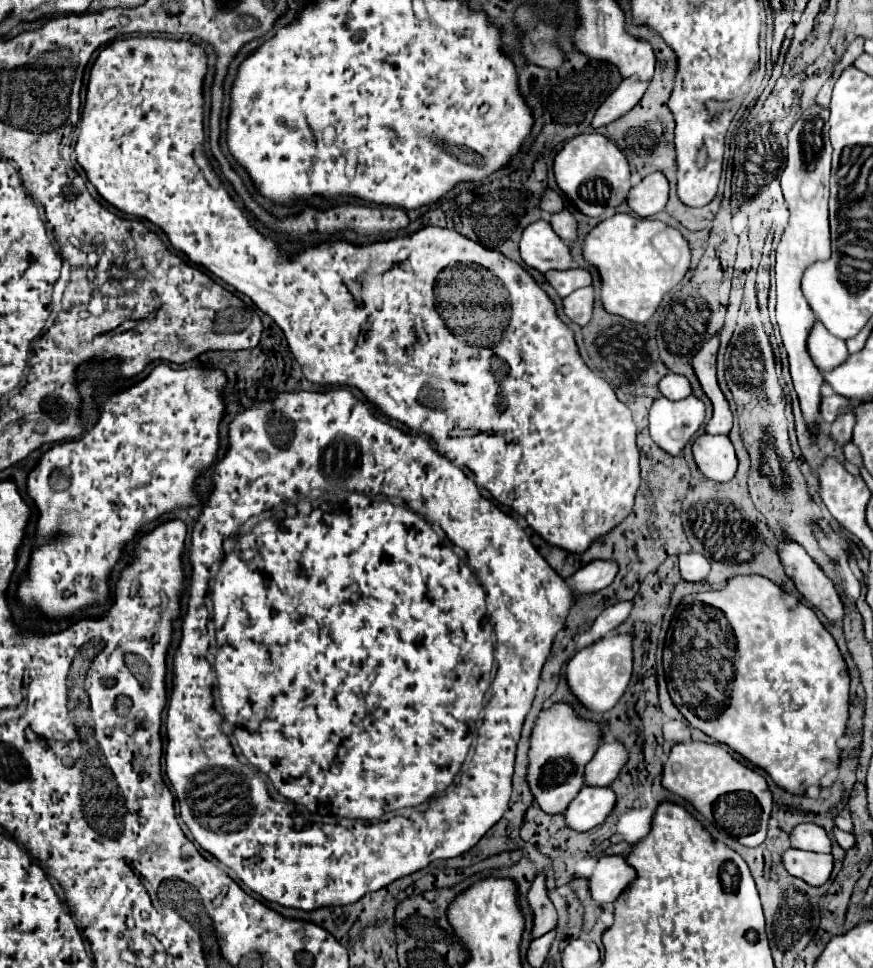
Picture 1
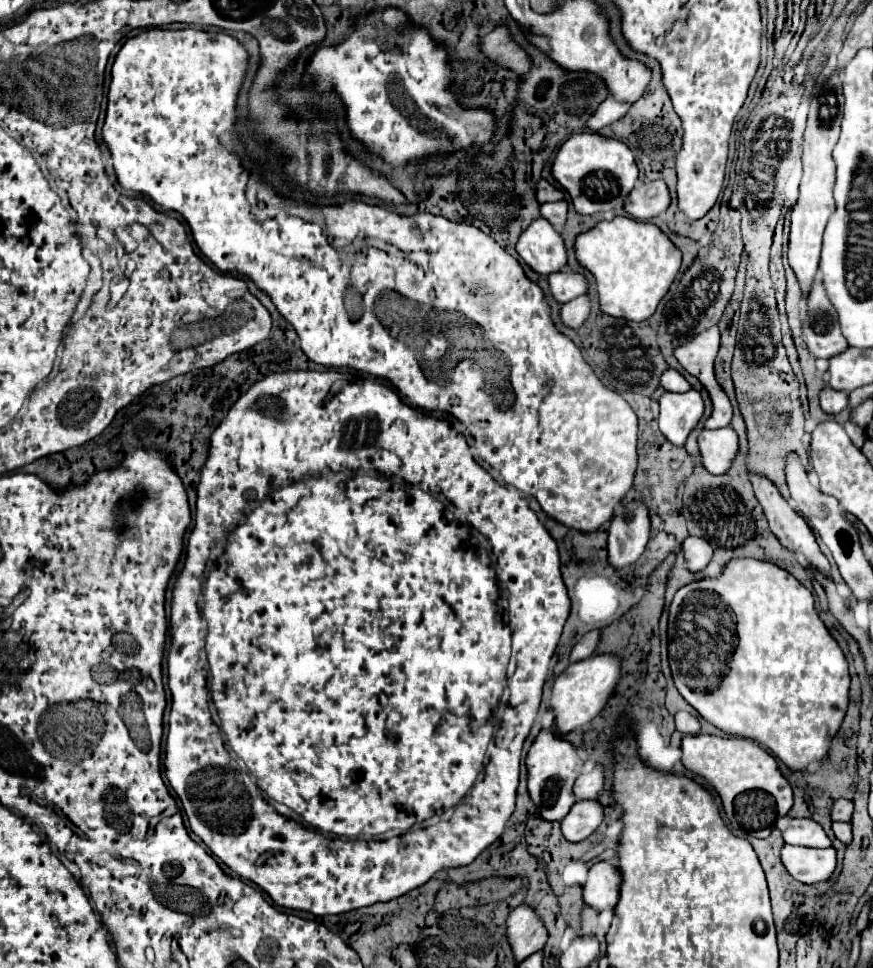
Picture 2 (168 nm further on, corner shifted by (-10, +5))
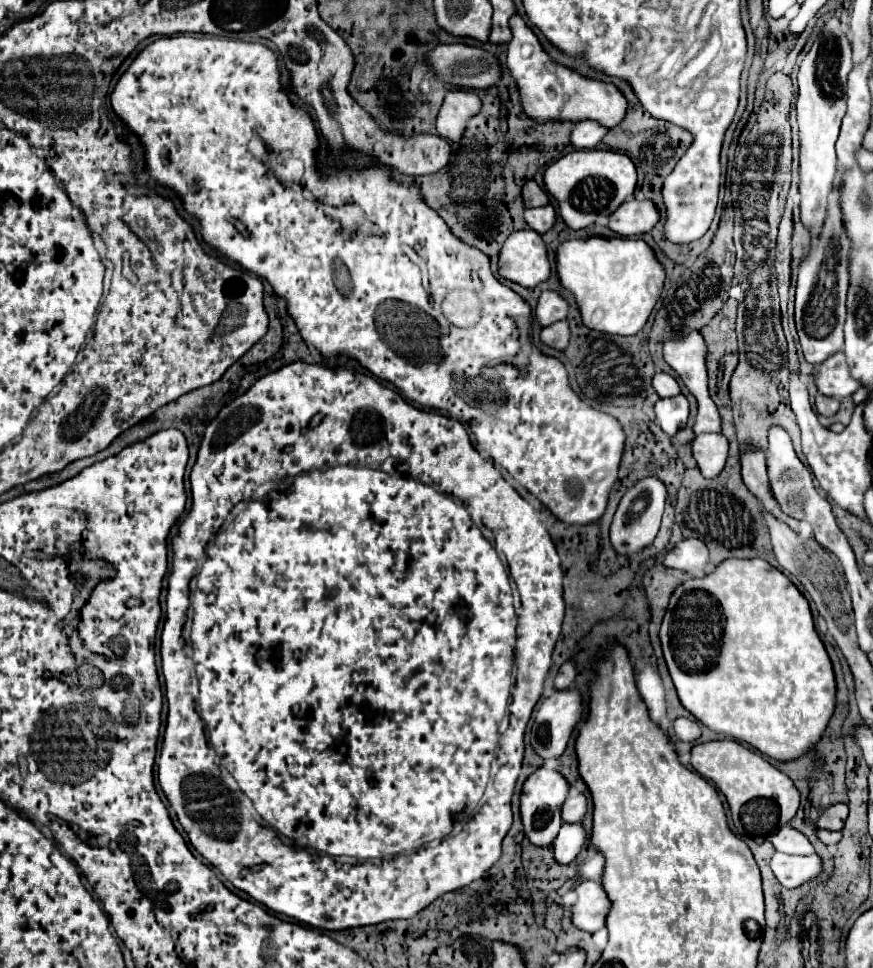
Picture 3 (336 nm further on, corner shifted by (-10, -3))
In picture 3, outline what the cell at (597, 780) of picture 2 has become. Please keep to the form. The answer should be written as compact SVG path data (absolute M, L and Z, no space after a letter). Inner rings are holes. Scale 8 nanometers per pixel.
M576 793L572 797L568 797L564 801L564 807L562 807L562 821L564 823L578 823L584 819L586 815L586 795L584 793Z

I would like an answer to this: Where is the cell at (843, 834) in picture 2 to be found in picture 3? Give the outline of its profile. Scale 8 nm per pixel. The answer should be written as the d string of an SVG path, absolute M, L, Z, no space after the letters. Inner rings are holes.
M818 829L818 839L822 839L830 849L834 849L834 845L842 839L842 833L838 831L826 831L826 829Z

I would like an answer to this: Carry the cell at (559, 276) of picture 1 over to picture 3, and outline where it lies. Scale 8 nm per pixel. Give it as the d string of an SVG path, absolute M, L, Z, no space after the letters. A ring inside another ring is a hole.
M542 291L540 299L538 299L538 307L536 307L536 319L542 327L546 325L552 325L560 319L566 319L568 315L568 301L566 297L562 297L560 293L556 291Z

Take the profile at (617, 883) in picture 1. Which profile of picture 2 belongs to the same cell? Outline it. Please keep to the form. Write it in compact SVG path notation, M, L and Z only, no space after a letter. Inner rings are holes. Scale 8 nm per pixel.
M596 863L588 871L588 881L584 883L582 899L588 907L604 911L614 909L618 903L618 885L620 885L620 873L610 863Z

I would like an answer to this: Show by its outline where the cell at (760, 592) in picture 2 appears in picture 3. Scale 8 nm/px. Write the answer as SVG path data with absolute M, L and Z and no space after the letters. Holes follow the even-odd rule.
M728 559L720 563L714 573L702 579L686 581L680 585L680 591L688 591L688 587L704 587L708 595L716 595L716 599L720 599L724 619L728 619L728 639L724 639L720 667L716 667L712 675L680 675L680 671L676 671L676 663L672 663L668 627L660 629L664 659L680 703L708 729L748 743L776 761L794 761L804 757L804 753L808 753L822 739L836 707L836 675L824 643L814 629L808 599L782 571L762 559Z

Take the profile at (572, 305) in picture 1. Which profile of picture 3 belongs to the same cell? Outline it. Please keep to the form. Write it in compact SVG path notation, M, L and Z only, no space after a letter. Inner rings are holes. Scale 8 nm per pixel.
M562 319L562 321L556 321L548 327L542 329L540 333L540 339L556 349L566 349L568 347L568 341L570 341L570 325L568 325L568 319Z

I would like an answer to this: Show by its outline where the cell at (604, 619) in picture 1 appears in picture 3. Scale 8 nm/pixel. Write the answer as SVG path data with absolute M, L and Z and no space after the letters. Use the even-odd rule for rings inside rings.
M566 661L566 663L560 667L554 685L556 685L556 689L564 689L564 687L570 687L574 679L576 679L576 663L574 663L574 661Z

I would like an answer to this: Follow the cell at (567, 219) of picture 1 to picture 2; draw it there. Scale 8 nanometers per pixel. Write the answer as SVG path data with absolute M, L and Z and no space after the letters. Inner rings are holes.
M566 201L542 203L542 205L540 205L540 215L542 215L554 229L560 229L560 227L566 223L566 213L568 213L568 203L566 203Z

